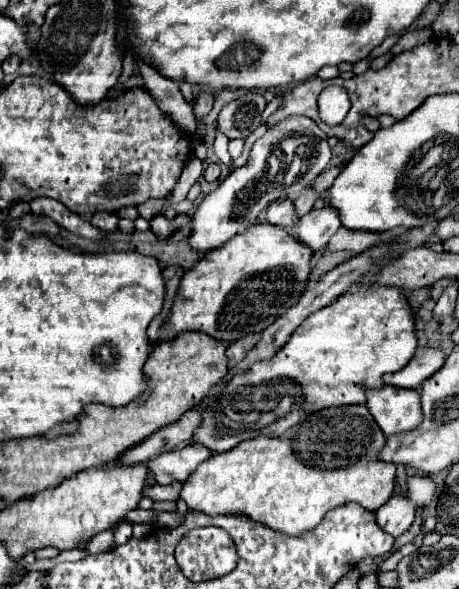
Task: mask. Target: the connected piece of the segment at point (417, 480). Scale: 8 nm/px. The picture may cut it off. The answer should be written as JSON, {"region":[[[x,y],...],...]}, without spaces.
{"region":[[[409,476],[407,478],[407,492],[401,494],[399,490],[375,512],[377,522],[385,528],[391,536],[401,536],[415,520],[419,508],[427,508],[435,498],[435,482],[431,476]]]}

